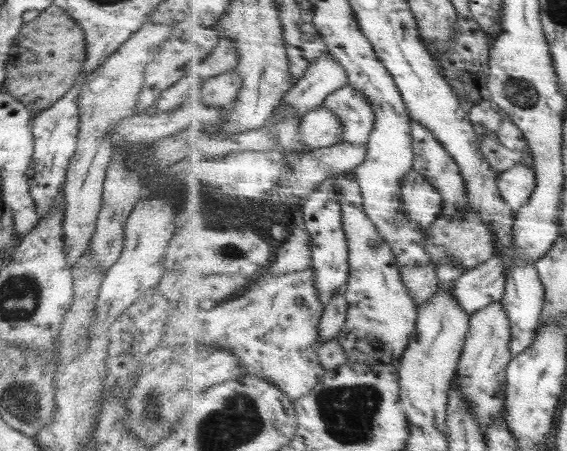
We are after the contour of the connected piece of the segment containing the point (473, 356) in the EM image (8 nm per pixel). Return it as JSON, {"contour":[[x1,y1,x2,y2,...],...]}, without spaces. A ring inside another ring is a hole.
{"contour":[[496,302,471,316,471,330,459,364,457,385,461,387,463,395,470,399,471,411,485,433,497,419,505,415,509,389,508,367,513,361,512,343,513,325,505,305]]}

